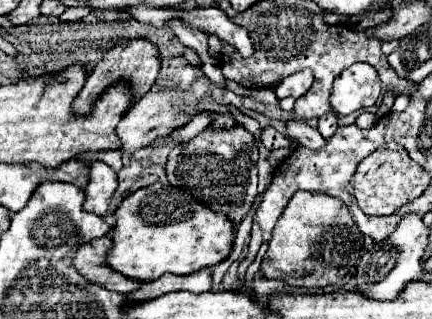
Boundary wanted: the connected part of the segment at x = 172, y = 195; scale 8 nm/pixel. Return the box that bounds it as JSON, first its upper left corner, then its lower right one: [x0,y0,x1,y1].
[108,183,234,283]

